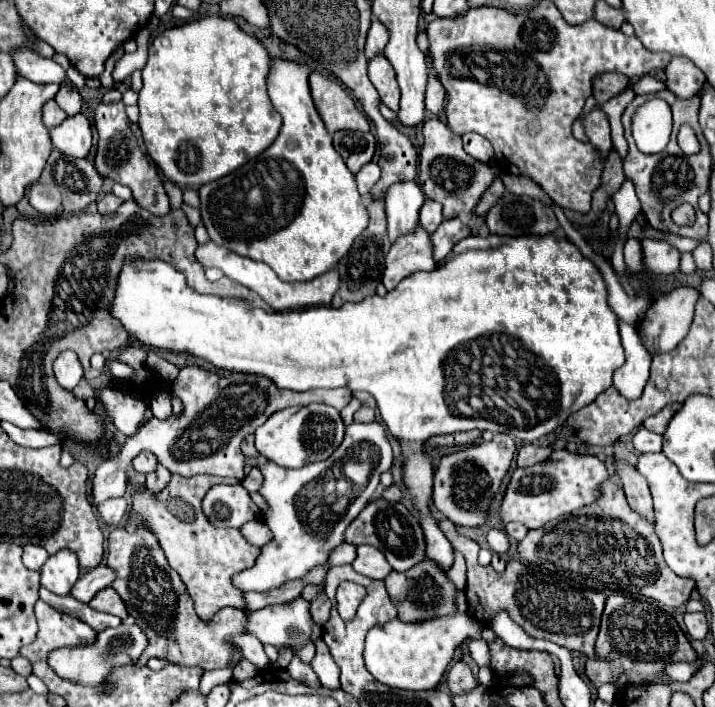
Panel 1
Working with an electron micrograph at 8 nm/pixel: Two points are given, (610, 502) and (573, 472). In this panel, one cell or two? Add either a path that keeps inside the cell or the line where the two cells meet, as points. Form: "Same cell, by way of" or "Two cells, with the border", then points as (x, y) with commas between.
Two cells, with the border (565, 518), (572, 515), (576, 510), (597, 502), (603, 496), (601, 491), (603, 483), (609, 481)

